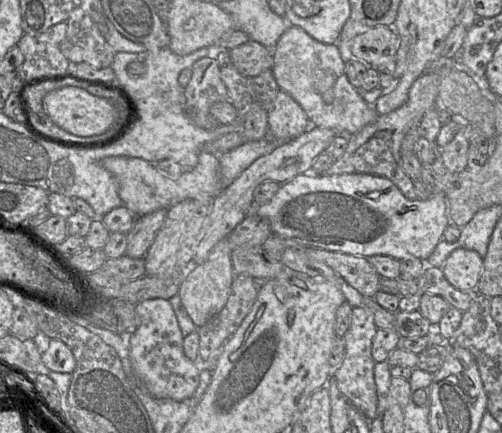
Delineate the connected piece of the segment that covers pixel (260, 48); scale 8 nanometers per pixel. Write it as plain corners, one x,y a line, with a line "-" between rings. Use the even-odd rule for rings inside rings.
249,40
229,53
234,67
243,76
256,77
273,68
272,49
259,42

